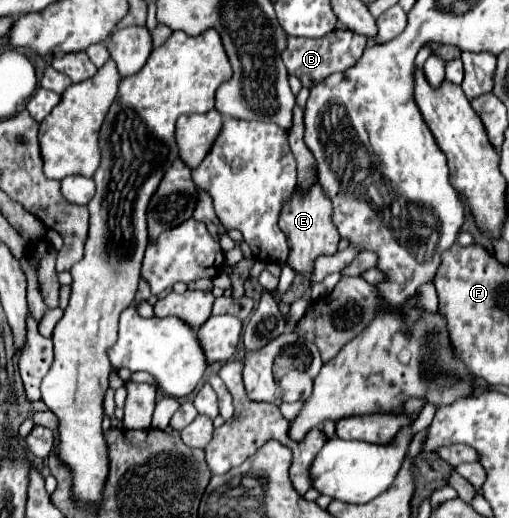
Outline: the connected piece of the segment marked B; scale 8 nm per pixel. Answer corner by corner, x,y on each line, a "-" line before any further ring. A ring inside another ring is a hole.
335,29
331,33
327,33
321,39
305,39
305,37
287,37
287,47
283,51
283,63
289,71
289,75
295,75
305,87
315,87
319,81
323,81
325,77
329,77
331,73
337,71
347,71
351,69
361,53
363,53
365,45
363,45
363,37
351,33
349,29

